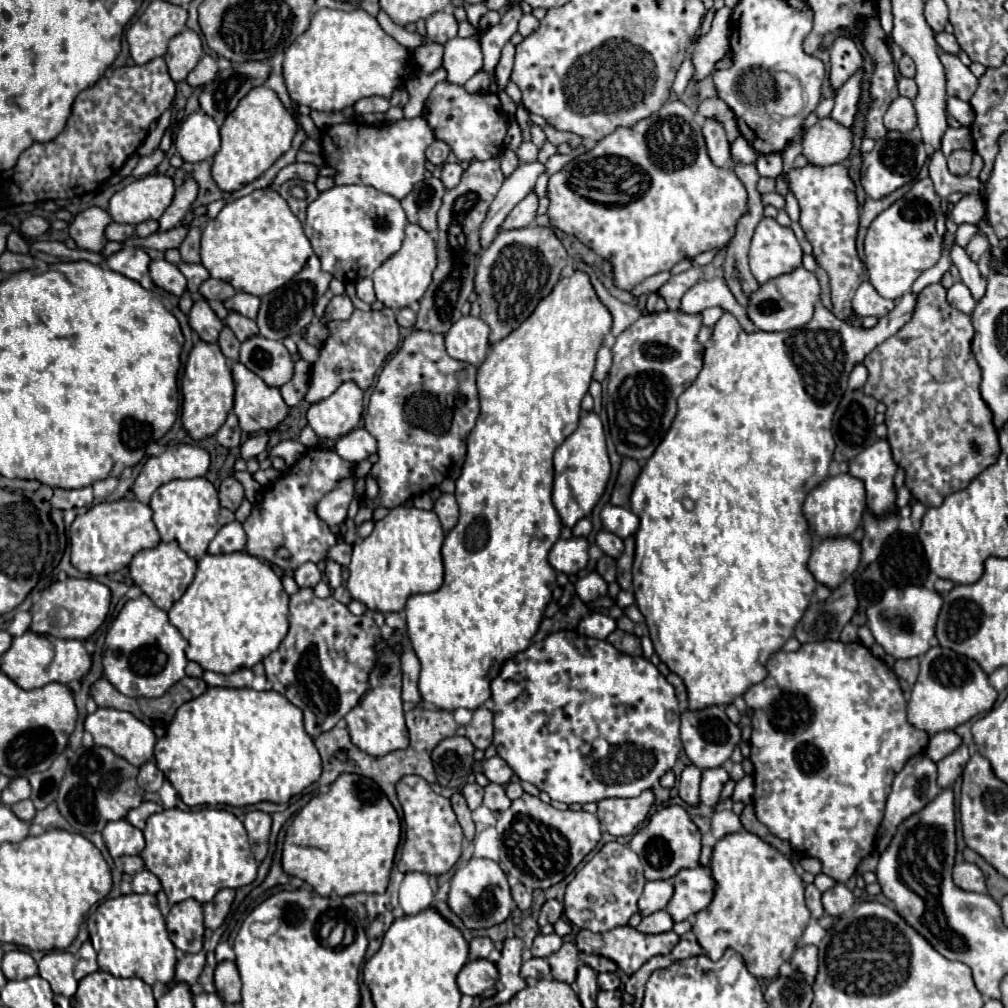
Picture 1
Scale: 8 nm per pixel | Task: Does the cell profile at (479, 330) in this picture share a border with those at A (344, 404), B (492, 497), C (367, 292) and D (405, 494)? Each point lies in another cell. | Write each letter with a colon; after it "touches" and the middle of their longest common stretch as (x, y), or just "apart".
A: apart
B: touches (484, 357)
C: apart
D: touches (455, 357)

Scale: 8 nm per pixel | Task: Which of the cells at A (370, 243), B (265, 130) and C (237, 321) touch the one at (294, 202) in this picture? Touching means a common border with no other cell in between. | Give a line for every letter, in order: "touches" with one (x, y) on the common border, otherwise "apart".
A: touches (308, 205)
B: apart
C: apart

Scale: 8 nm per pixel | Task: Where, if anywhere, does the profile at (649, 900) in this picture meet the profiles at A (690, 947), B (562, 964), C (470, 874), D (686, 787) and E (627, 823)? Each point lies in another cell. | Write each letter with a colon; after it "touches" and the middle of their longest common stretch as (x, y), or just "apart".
A: apart
B: apart
C: apart
D: apart
E: apart

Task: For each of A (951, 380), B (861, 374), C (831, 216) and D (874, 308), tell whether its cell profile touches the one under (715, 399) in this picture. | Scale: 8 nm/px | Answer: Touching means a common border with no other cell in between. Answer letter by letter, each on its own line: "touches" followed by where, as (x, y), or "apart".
A: touches (895, 332)
B: touches (851, 372)
C: touches (837, 317)
D: touches (888, 311)

